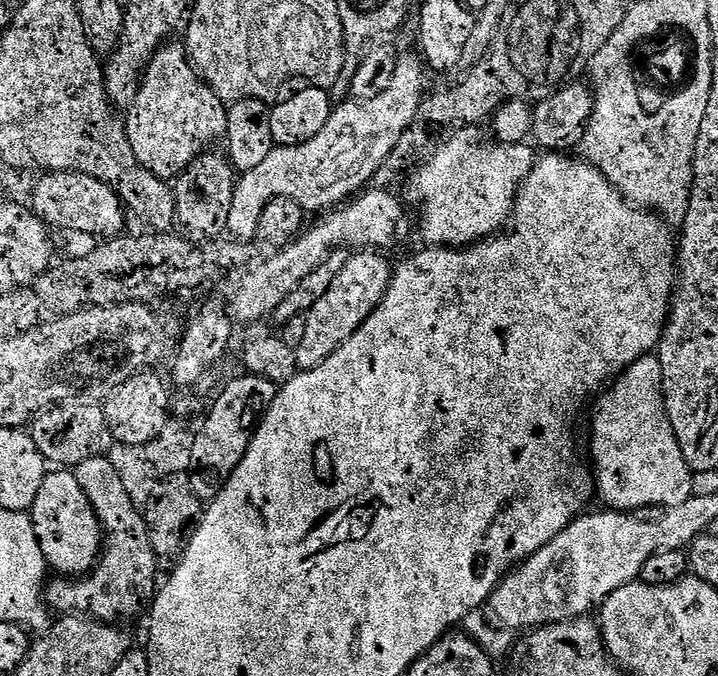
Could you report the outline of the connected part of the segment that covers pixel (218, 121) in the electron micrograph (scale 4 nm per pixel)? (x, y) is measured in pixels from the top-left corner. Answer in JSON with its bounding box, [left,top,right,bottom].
[126,42,228,182]

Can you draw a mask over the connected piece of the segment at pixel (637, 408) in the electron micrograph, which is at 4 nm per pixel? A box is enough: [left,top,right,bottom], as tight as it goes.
[590,355,694,514]

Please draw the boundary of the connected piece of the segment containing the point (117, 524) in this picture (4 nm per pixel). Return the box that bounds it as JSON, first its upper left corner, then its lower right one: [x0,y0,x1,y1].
[60,455,158,622]

